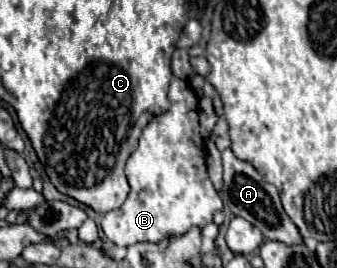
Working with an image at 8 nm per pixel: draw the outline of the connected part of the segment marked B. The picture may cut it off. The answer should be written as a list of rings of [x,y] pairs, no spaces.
[[[172,78],[170,90],[170,110],[156,116],[154,120],[148,122],[140,136],[138,148],[132,152],[132,156],[126,162],[126,176],[130,190],[126,202],[112,212],[102,214],[100,226],[110,242],[114,242],[118,248],[128,248],[136,242],[162,242],[172,236],[182,236],[188,232],[192,226],[198,226],[200,230],[212,222],[214,212],[220,212],[224,208],[220,194],[212,186],[212,180],[208,176],[208,166],[206,166],[206,156],[204,156],[204,140],[200,134],[200,122],[198,122],[198,96],[190,86],[180,80]]]

